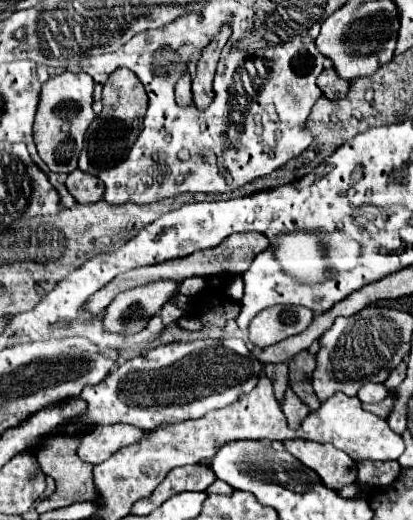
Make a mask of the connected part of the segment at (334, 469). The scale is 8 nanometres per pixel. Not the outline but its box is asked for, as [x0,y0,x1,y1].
[283,440,357,490]

